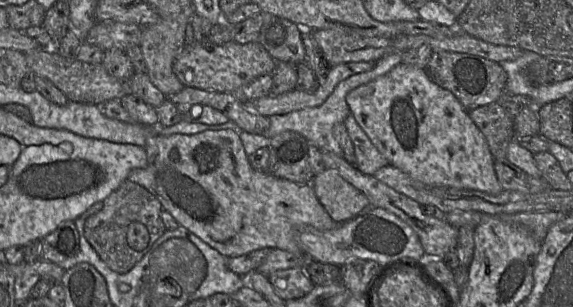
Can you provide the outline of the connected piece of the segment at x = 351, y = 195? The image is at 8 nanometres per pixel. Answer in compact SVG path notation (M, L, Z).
M326 168L323 172L315 175L311 182L315 195L330 217L339 223L349 221L370 206L368 198L349 182L343 179L337 170Z

